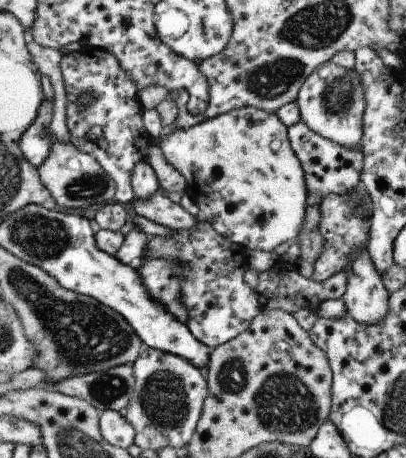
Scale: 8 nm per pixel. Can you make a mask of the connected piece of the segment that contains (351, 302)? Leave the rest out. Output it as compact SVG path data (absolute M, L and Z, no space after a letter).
M359 249L355 251L355 255L351 253L343 271L345 292L341 299L346 308L346 315L363 325L379 323L387 313L389 294L371 263L367 249Z

